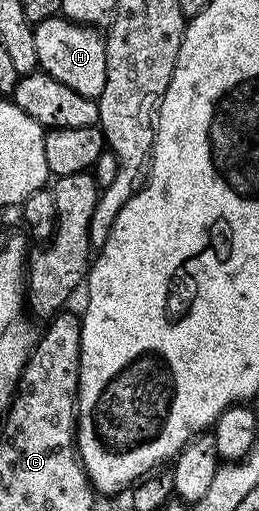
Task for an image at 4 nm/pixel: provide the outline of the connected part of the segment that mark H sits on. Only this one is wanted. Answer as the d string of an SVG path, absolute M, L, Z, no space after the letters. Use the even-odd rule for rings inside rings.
M54 16L36 23L33 28L35 36L35 56L40 73L67 84L79 96L97 98L107 84L107 56L105 39L100 29L81 26L64 16Z

